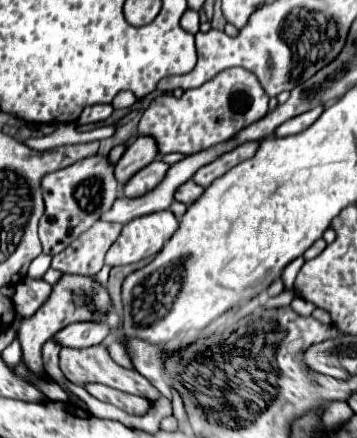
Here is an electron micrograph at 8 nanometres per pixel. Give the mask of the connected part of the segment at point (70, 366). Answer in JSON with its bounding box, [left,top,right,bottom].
[59,343,161,401]

